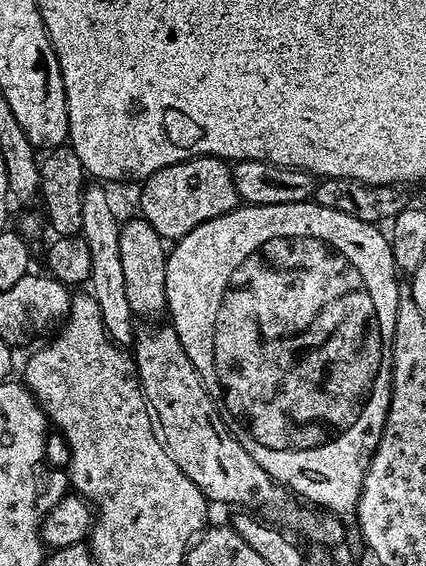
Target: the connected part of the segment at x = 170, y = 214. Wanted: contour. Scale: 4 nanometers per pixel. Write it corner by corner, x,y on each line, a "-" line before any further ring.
213,155
166,165
166,169
158,169
143,180
141,187
139,214
165,241
181,239
198,225
214,221
214,217
222,217
242,203
238,189
234,189
231,166

